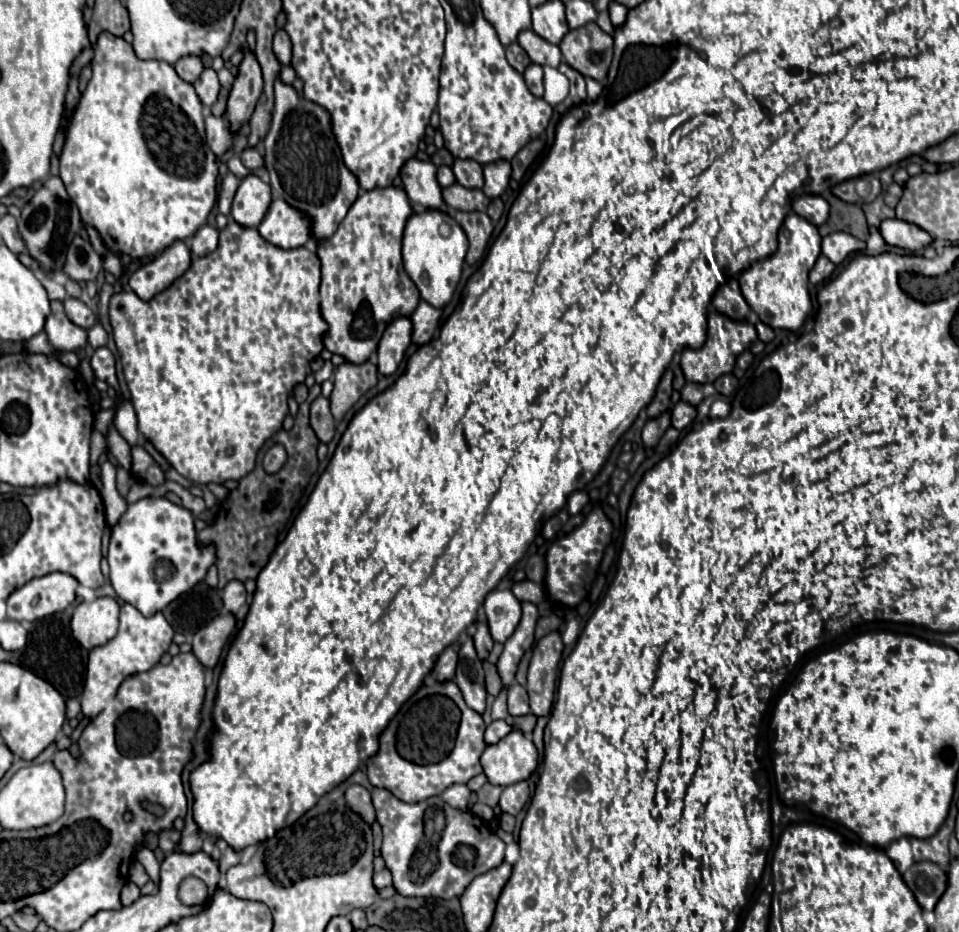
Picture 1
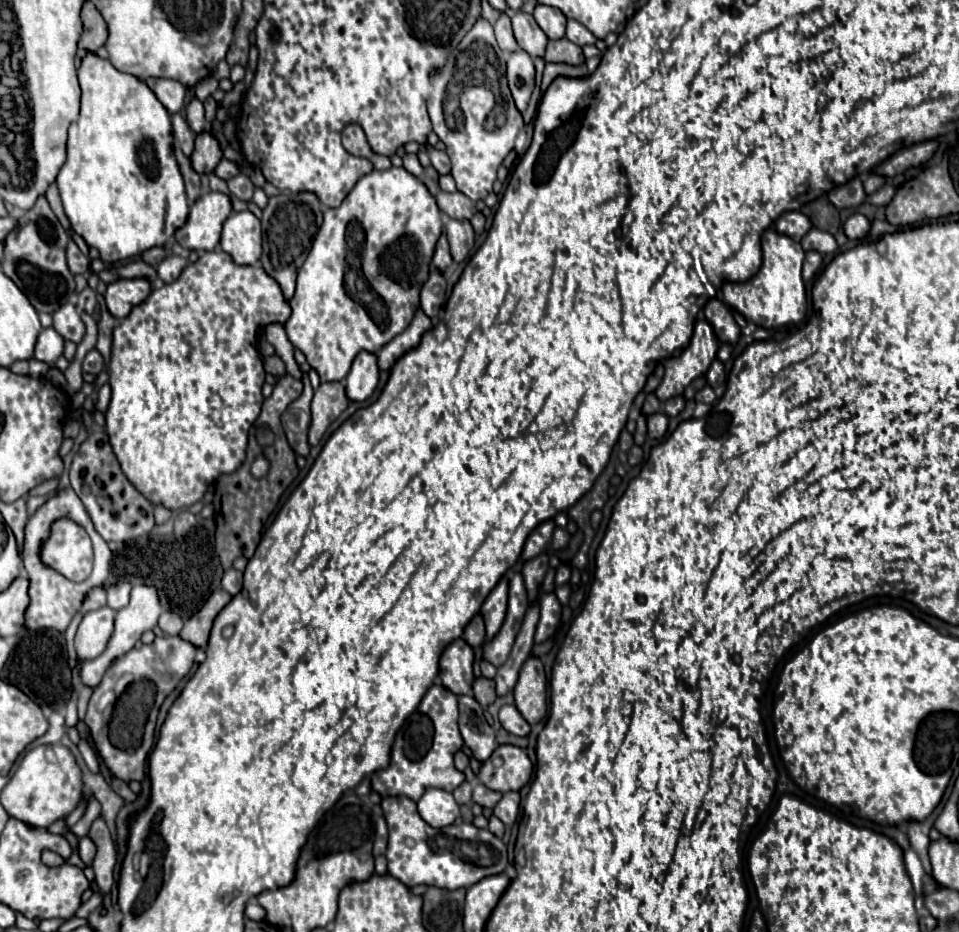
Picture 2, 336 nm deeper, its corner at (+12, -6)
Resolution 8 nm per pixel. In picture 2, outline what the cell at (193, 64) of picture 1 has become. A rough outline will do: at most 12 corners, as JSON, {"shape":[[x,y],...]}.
{"shape":[[148,79],[146,85],[166,107],[180,113],[186,89],[172,79]]}

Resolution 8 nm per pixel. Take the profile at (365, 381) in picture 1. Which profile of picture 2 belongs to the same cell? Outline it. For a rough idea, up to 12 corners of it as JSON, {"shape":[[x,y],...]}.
{"shape":[[322,383],[312,399],[308,443],[318,445],[348,407],[340,383]]}

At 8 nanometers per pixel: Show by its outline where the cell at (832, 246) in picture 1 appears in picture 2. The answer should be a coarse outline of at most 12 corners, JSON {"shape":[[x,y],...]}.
{"shape":[[808,231],[802,239],[804,251],[834,253],[836,239],[828,231]]}

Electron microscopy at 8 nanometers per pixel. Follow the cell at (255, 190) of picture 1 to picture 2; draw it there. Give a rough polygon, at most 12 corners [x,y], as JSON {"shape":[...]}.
{"shape":[[206,193],[174,237],[184,249],[210,251],[232,213],[224,193]]}

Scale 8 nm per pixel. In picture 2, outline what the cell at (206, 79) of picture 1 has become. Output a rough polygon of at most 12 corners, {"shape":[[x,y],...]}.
{"shape":[[198,99],[186,107],[186,121],[198,135],[204,127],[204,107]]}

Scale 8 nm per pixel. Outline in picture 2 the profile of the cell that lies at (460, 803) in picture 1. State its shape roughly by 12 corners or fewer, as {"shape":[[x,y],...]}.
{"shape":[[428,789],[418,815],[434,829],[452,825],[460,807],[452,793]]}

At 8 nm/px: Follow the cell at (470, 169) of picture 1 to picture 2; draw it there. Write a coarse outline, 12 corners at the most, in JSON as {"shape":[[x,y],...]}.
{"shape":[[426,145],[434,169],[440,175],[450,173],[450,159],[444,151]]}

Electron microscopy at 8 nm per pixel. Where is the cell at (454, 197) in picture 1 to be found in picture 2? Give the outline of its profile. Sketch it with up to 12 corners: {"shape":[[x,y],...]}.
{"shape":[[438,191],[440,211],[452,219],[472,219],[476,203],[460,191]]}

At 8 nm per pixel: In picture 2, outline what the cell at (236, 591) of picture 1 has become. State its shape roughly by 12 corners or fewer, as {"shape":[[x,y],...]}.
{"shape":[[228,569],[222,577],[222,589],[238,595],[242,589],[242,573]]}

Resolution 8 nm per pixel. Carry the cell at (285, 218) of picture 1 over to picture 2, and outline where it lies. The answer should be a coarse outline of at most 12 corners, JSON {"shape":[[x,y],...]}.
{"shape":[[250,211],[222,225],[220,247],[236,265],[258,265],[260,221]]}

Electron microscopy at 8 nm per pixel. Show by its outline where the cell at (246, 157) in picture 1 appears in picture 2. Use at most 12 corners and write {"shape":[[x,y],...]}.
{"shape":[[222,159],[216,167],[216,177],[228,181],[236,177],[238,167]]}

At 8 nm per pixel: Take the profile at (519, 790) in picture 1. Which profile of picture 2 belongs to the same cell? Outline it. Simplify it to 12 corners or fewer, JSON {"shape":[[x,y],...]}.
{"shape":[[504,793],[494,815],[512,825],[520,811],[520,793]]}

